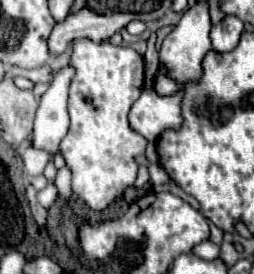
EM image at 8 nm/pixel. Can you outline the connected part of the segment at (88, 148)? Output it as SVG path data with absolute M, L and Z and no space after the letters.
M81 39L73 43L71 61L75 67L75 77L69 87L69 115L71 115L71 127L65 139L61 141L61 155L67 161L67 167L73 171L73 191L95 211L105 209L117 195L121 195L129 185L135 183L137 177L137 163L135 155L145 153L145 137L131 129L129 125L129 109L137 101L137 97L143 91L143 57L131 49L121 45L111 45L107 41L95 43L89 39Z

